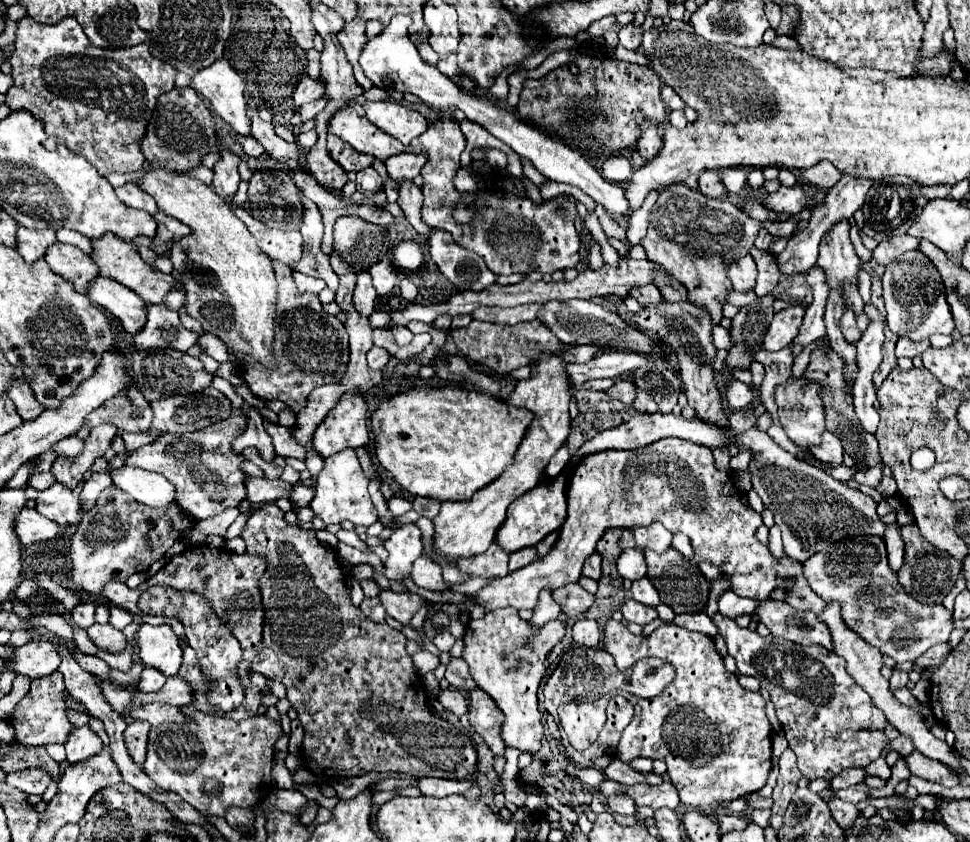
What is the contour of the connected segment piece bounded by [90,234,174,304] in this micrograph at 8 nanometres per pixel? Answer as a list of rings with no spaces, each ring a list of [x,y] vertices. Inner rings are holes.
[[[104,234],[100,238],[92,240],[92,254],[90,254],[92,262],[98,266],[102,276],[110,276],[116,282],[124,284],[126,288],[134,290],[146,304],[162,304],[166,292],[170,290],[174,278],[162,274],[160,270],[150,270],[150,266],[146,266],[140,258],[140,254],[134,250],[134,246],[130,242],[124,242],[122,238],[114,236],[114,234]]]

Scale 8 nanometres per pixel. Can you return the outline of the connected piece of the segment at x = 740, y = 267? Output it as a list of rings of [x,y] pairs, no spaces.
[[[750,254],[738,258],[736,262],[732,262],[728,266],[726,274],[728,274],[734,290],[754,288],[754,284],[756,284],[756,264],[754,264],[754,258]]]

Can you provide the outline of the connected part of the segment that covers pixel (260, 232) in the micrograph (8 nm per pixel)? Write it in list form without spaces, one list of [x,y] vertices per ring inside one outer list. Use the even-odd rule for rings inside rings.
[[[242,206],[234,208],[234,214],[246,224],[252,236],[258,240],[258,246],[272,260],[278,260],[286,266],[294,266],[302,258],[302,234],[300,232],[284,232],[276,228],[264,226],[260,220],[252,218]]]

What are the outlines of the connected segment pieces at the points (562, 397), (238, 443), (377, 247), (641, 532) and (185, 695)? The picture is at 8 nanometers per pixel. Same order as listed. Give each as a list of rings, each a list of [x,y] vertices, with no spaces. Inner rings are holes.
[[[542,356],[542,360],[532,366],[532,378],[520,380],[514,388],[514,392],[504,400],[508,406],[520,406],[534,414],[534,420],[530,422],[526,436],[522,438],[514,462],[506,466],[506,470],[474,492],[472,500],[468,504],[464,502],[444,502],[440,508],[440,514],[434,518],[434,550],[448,560],[456,562],[462,556],[476,556],[488,550],[488,546],[494,542],[498,528],[506,520],[508,506],[538,486],[540,474],[550,462],[550,458],[556,454],[556,450],[566,442],[570,432],[570,416],[568,416],[568,402],[572,398],[570,384],[566,380],[564,372],[566,362],[562,362],[560,356]]]
[[[240,408],[240,412],[242,414],[246,414],[248,416],[248,426],[246,426],[246,430],[232,442],[234,446],[232,446],[232,450],[234,452],[238,452],[240,448],[246,448],[246,446],[256,446],[258,450],[260,450],[260,456],[262,456],[262,460],[266,460],[266,462],[270,462],[276,454],[274,454],[274,446],[272,446],[272,438],[264,432],[264,426],[262,426],[262,416],[260,414],[256,414],[254,410],[242,410]]]
[[[342,216],[334,224],[332,252],[356,272],[368,270],[372,264],[380,262],[388,252],[388,246],[388,232],[382,226],[356,216]]]
[[[654,522],[654,526],[648,528],[634,528],[634,536],[638,550],[654,550],[662,554],[672,544],[672,534],[658,522]]]
[[[170,676],[158,692],[152,692],[152,694],[134,692],[130,706],[132,708],[144,706],[148,702],[162,702],[162,704],[170,704],[170,706],[188,706],[192,702],[192,696],[190,696],[190,688],[186,686],[186,682],[182,682],[182,678]]]

